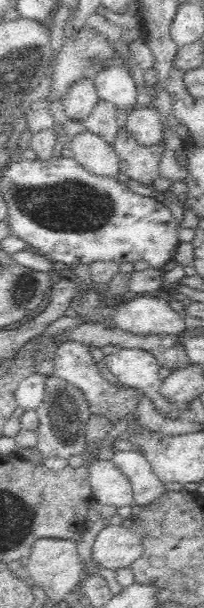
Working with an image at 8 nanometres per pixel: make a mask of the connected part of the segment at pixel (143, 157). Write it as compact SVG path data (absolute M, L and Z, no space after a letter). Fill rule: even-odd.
M124 127L119 129L112 147L119 159L120 173L127 175L129 180L151 187L154 181L160 178L160 167L165 149L163 144L151 145L151 147L138 145L136 139Z

